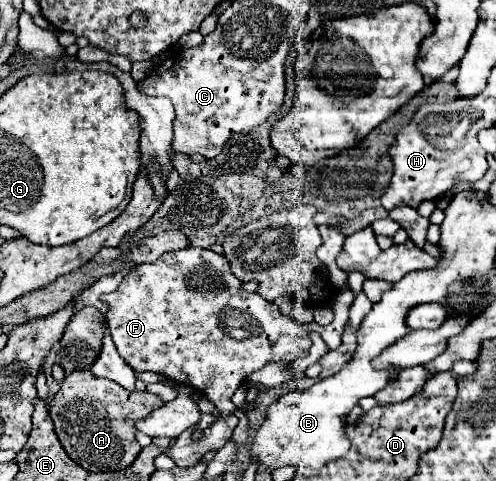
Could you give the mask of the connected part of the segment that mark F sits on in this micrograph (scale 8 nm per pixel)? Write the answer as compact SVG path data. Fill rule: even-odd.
M186 247L168 251L150 265L138 265L120 281L118 289L106 293L102 301L108 303L108 329L116 349L136 373L154 371L190 385L212 401L222 417L236 411L230 397L252 371L262 369L270 361L294 363L304 357L312 345L308 333L294 321L294 317L284 317L276 303L264 301L258 293L244 293L242 283L230 273L228 261L212 249Z

